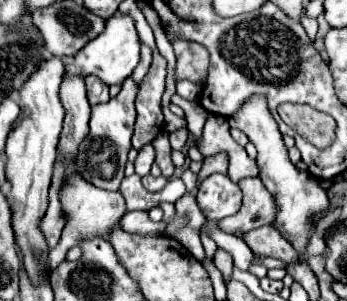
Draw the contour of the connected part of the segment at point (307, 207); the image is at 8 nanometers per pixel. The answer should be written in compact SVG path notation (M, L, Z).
M253 96L251 100L247 100L247 104L243 104L243 108L239 112L235 112L235 116L229 118L229 124L231 124L231 128L239 128L241 132L245 132L245 136L255 144L255 148L259 152L257 154L259 178L269 188L269 192L275 196L275 202L279 206L275 228L291 234L293 248L299 254L303 254L305 246L309 242L309 234L311 234L309 220L323 216L329 210L327 192L319 186L319 180L315 180L311 174L301 174L291 164L289 156L287 156L287 148L281 140L281 132L275 124L273 116L269 114L269 108L267 108L267 102L263 96Z

